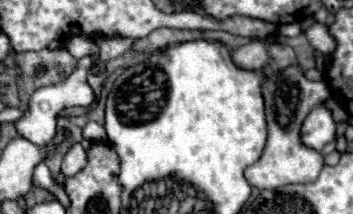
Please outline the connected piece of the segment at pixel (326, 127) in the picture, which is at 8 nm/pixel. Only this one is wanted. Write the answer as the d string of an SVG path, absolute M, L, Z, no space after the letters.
M324 104L316 106L306 116L306 120L302 124L300 140L304 146L314 148L314 150L322 150L328 142L336 140L336 124L332 120L330 110L324 108Z

